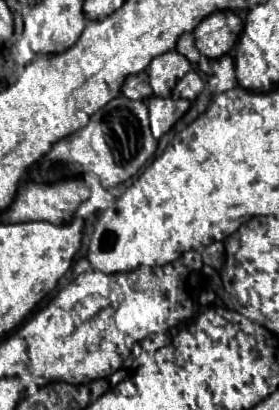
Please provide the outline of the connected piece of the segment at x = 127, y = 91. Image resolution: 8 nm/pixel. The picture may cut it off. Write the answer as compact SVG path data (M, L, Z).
M145 72L129 76L123 84L123 96L127 96L129 100L145 100L153 94L151 86L149 86L149 78Z

